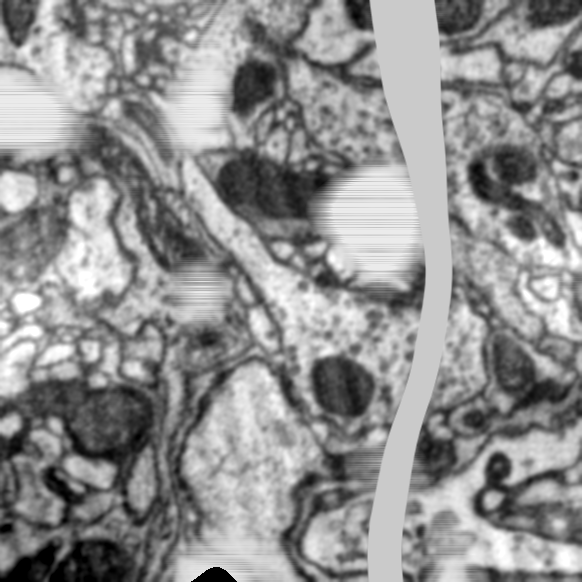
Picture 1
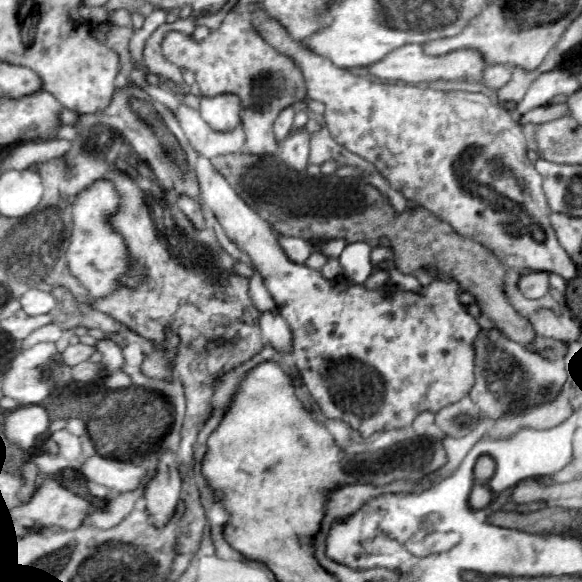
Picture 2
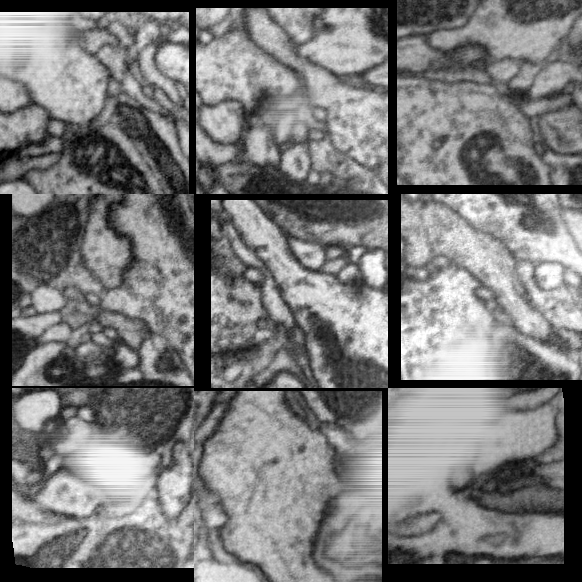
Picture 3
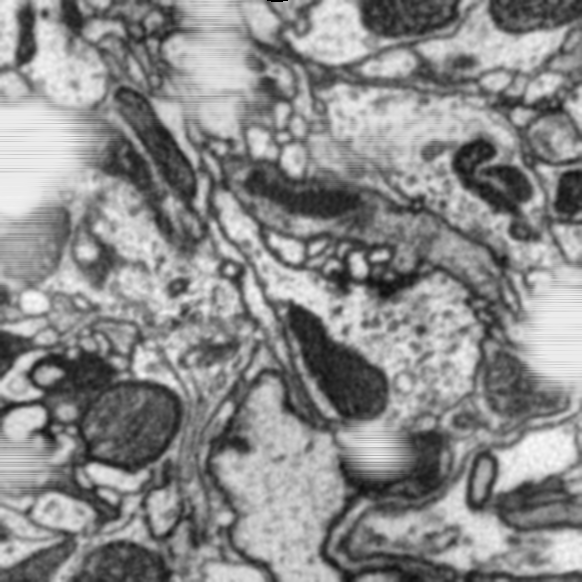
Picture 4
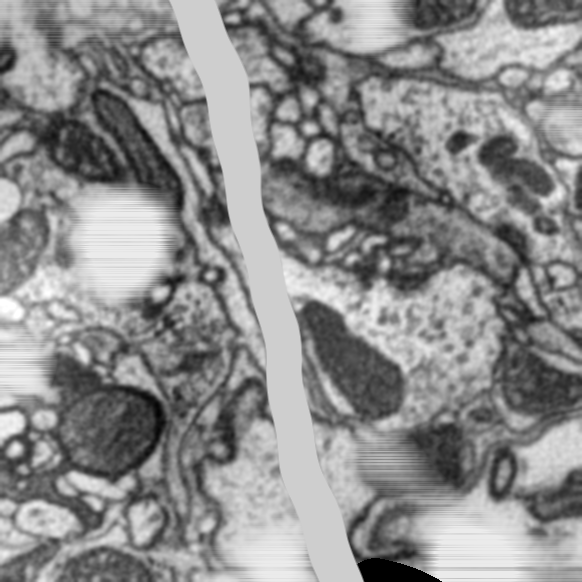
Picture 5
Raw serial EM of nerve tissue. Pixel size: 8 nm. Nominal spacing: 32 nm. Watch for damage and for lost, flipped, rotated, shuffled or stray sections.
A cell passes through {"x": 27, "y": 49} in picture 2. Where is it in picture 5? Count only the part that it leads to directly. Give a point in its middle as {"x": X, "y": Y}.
{"x": 3, "y": 43}

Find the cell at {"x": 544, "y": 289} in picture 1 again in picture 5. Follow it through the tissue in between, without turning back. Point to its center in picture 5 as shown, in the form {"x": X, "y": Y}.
{"x": 564, "y": 278}

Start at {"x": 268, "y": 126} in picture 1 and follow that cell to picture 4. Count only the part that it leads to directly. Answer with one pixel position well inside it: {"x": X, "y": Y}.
{"x": 281, "y": 110}

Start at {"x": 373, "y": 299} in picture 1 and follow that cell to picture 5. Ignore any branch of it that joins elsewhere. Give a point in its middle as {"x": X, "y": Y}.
{"x": 395, "y": 354}

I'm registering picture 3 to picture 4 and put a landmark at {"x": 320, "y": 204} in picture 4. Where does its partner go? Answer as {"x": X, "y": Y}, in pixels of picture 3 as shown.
{"x": 337, "y": 210}

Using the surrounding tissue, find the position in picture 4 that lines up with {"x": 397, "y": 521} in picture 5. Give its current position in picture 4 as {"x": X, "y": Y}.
{"x": 377, "y": 527}

